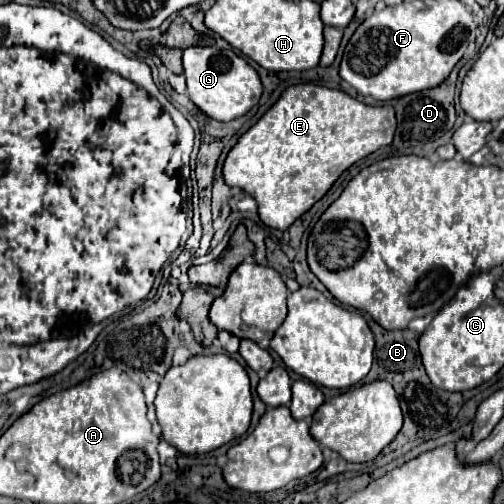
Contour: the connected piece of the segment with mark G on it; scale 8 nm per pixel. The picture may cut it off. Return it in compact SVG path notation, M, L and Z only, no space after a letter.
M190 47L184 49L184 75L188 81L188 95L194 105L208 117L218 121L232 121L252 109L262 93L262 83L254 67L250 67L232 49L218 47Z

